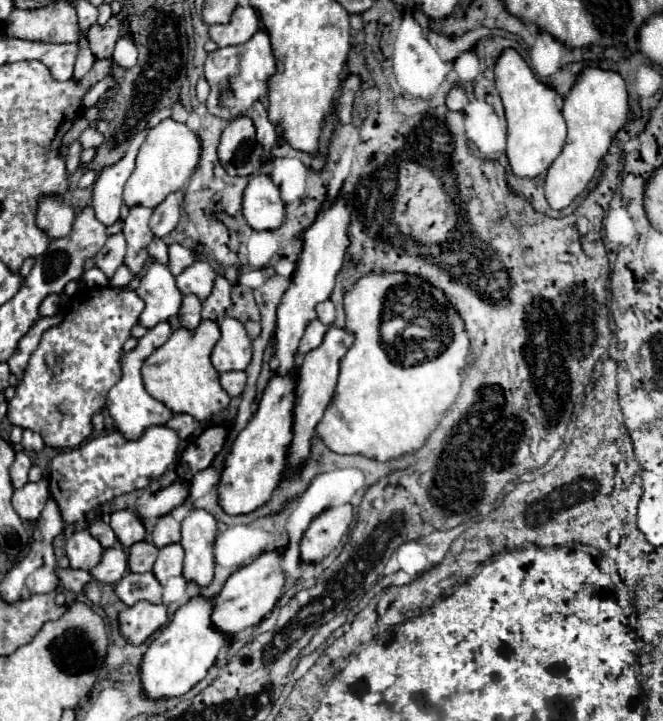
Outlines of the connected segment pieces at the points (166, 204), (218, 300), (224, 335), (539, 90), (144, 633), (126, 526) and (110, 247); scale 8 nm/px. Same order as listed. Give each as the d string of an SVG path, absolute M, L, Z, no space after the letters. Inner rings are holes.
M175 192L171 196L167 196L155 210L151 216L151 232L157 238L167 236L169 232L175 230L177 222L179 222L179 214L181 214L181 192Z
M217 276L213 284L213 292L207 300L203 300L203 312L201 316L205 320L217 320L231 304L231 284L225 276Z
M225 316L219 322L221 338L211 352L211 362L219 374L231 370L245 370L251 362L251 338L245 332L245 326Z
M505 48L497 58L495 82L507 116L507 158L511 170L517 176L525 176L525 178L543 176L549 164L559 156L567 136L559 94L549 84L537 80L529 64L513 48Z
M137 602L119 614L119 630L127 642L139 646L153 632L157 632L167 622L167 610L163 604L155 606L149 602Z
M117 510L111 514L111 528L123 546L131 546L145 538L145 526L141 518L131 510Z
M122 232L117 236L109 236L109 240L105 242L105 246L99 250L99 254L93 258L95 266L107 276L111 278L115 274L115 270L123 264L125 258L126 240Z

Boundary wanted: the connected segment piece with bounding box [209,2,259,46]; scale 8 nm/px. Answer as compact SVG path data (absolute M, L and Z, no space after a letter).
M241 2L235 12L233 20L229 24L215 24L209 26L209 36L217 46L237 46L249 40L259 28L257 14L247 2Z

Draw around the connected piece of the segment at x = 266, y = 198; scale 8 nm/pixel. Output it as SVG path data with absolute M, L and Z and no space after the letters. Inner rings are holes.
M251 178L243 192L243 216L253 230L275 230L283 224L285 204L271 178Z

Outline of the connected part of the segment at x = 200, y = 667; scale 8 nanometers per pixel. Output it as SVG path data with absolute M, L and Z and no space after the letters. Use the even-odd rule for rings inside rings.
M195 596L187 604L183 604L173 622L161 630L161 634L147 648L141 662L141 682L143 692L149 698L169 698L183 696L189 692L199 680L205 678L207 670L215 664L219 650L227 642L227 634L219 632L211 620L211 612L215 610L215 600L205 596Z

